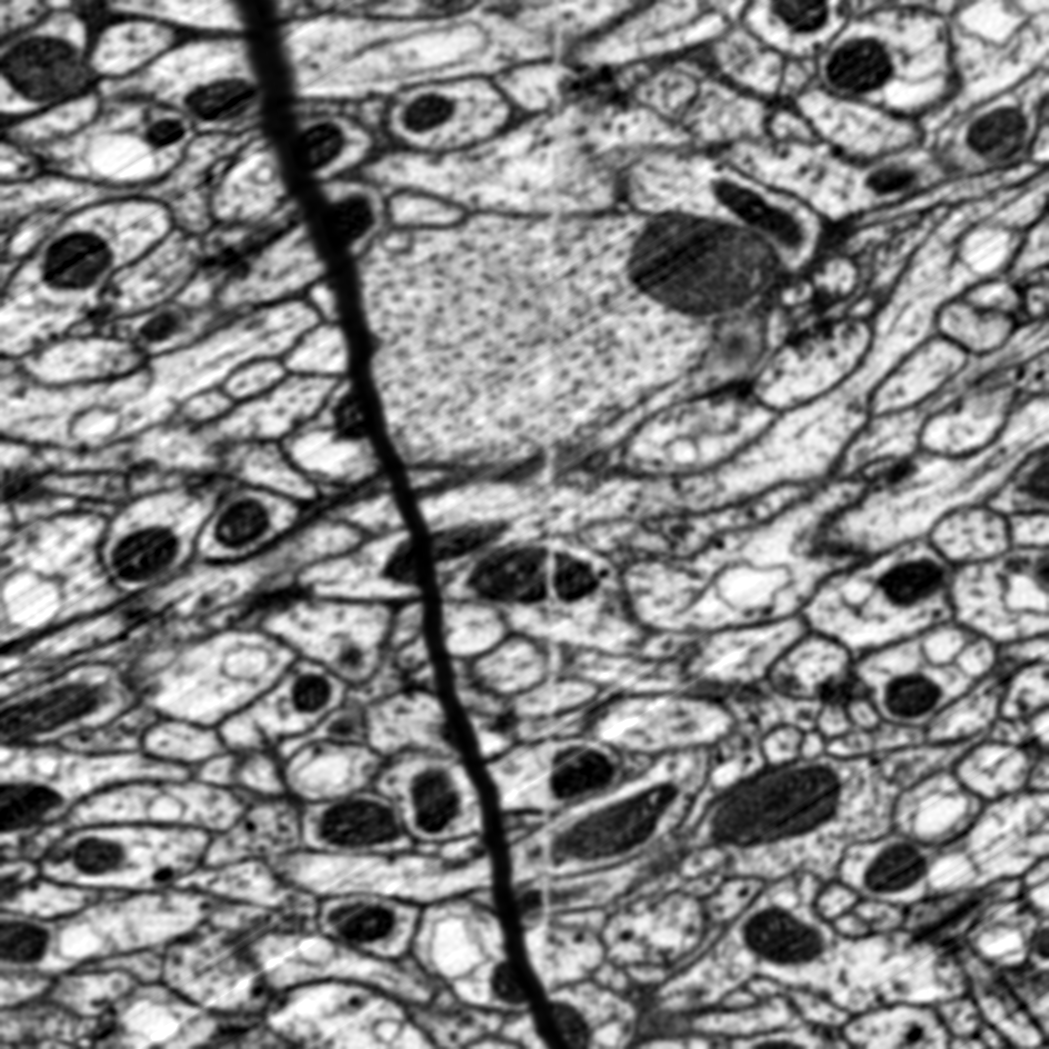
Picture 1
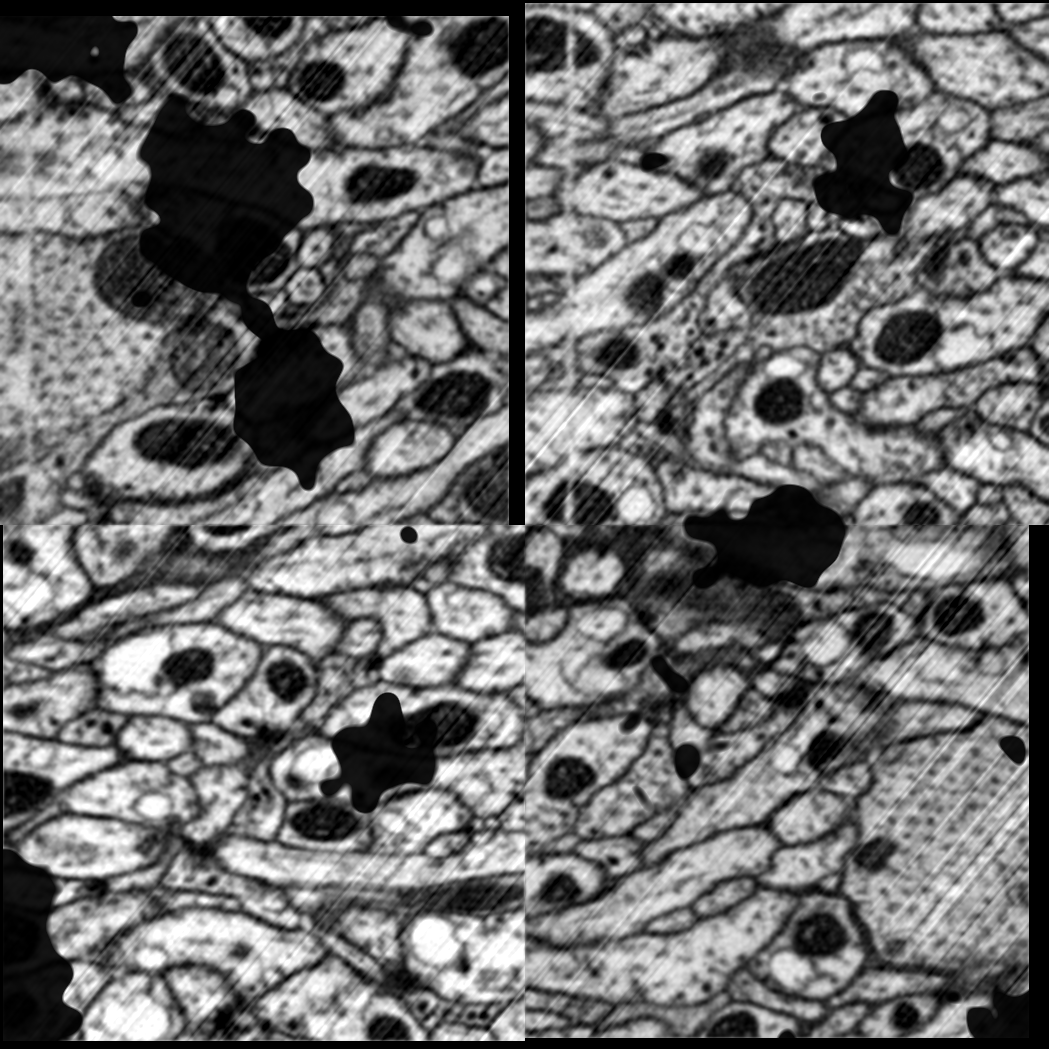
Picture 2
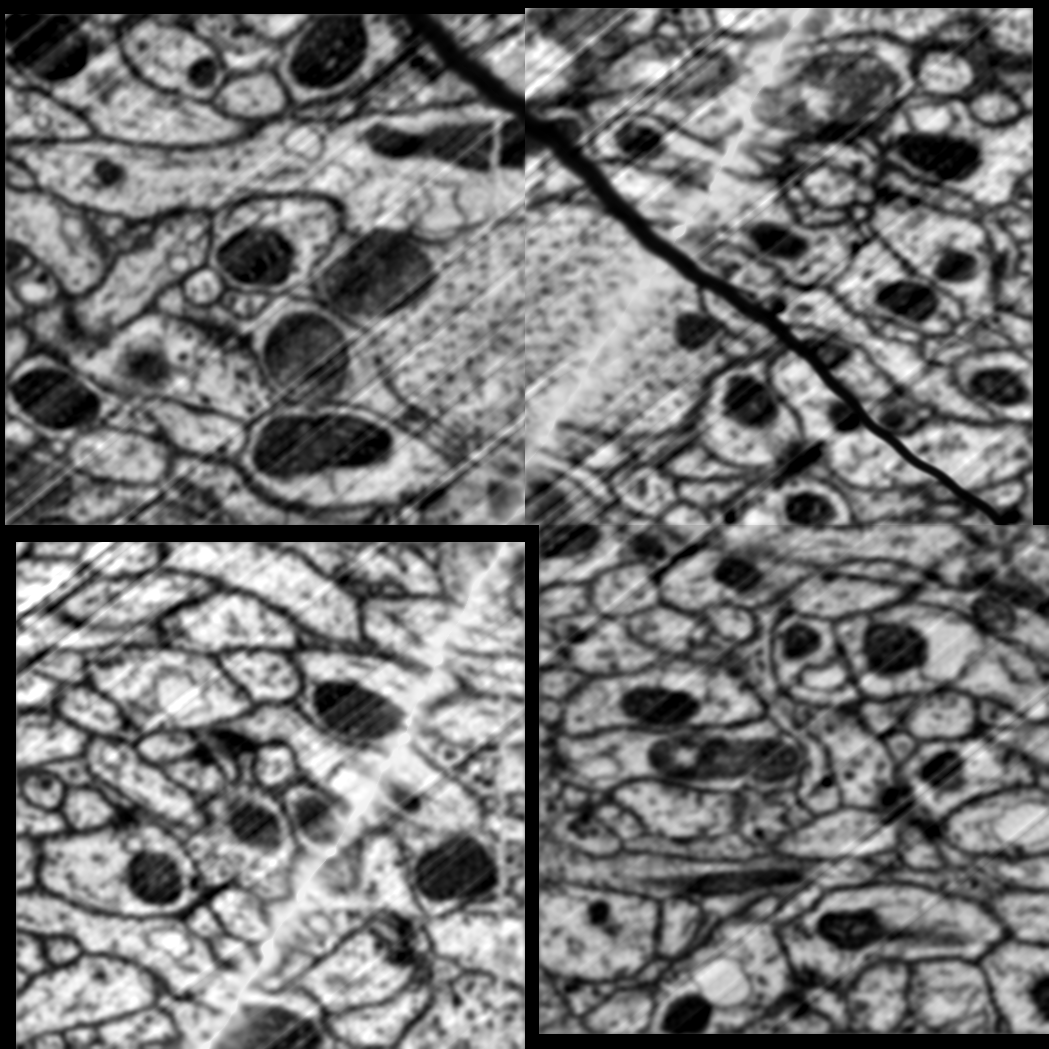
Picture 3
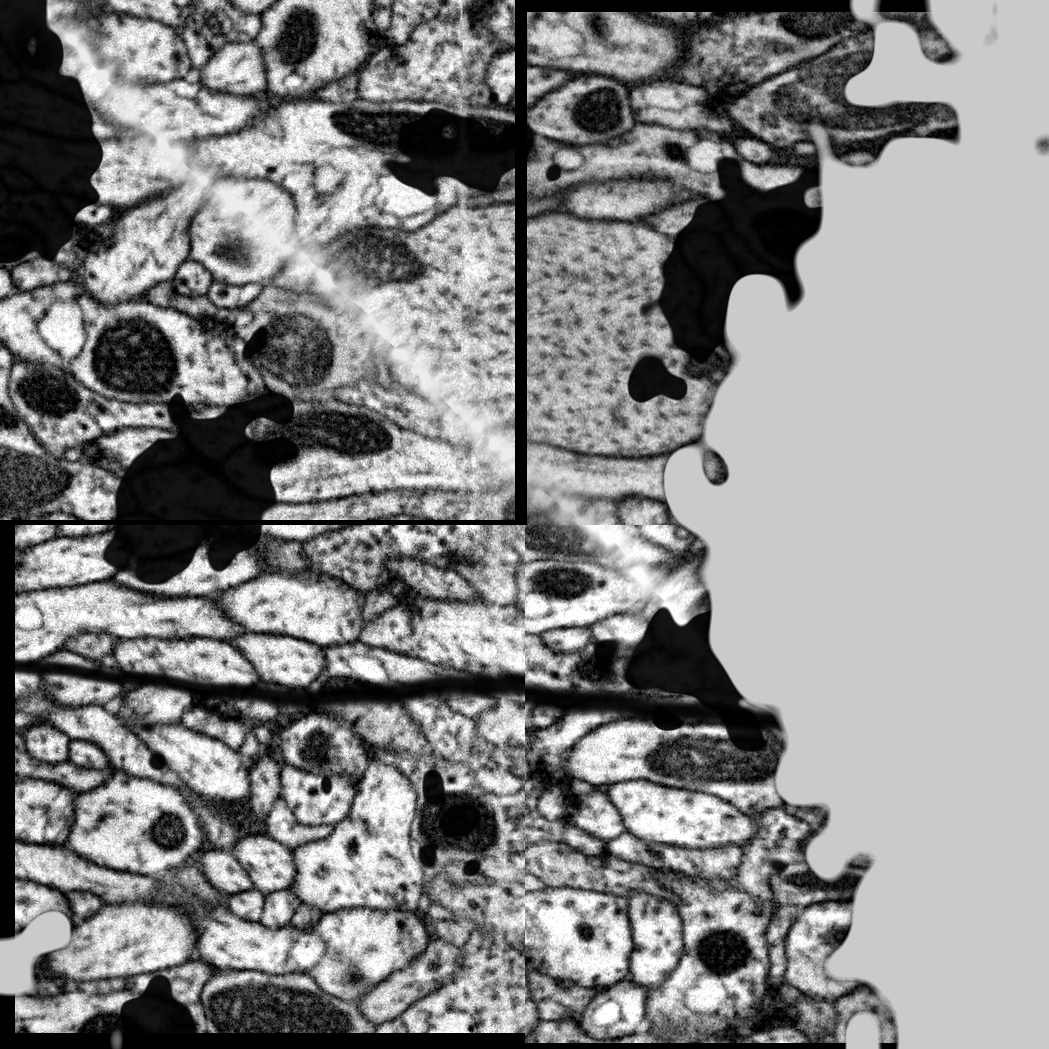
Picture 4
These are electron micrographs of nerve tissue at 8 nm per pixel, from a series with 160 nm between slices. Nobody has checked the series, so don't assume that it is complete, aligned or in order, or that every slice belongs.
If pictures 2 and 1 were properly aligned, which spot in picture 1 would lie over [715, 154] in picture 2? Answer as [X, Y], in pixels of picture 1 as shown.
[702, 680]

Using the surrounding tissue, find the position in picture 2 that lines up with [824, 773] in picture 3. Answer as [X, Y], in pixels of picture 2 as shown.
[250, 792]

